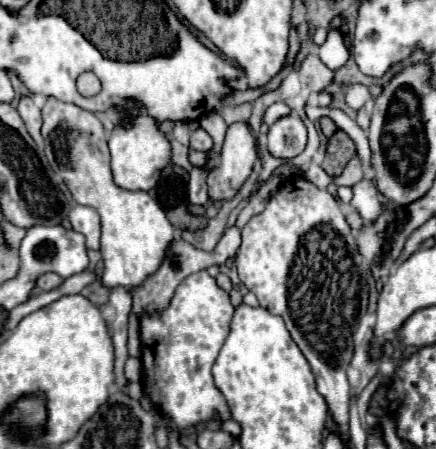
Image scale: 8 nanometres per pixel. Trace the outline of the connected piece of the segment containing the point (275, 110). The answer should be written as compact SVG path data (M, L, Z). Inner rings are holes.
M276 102L276 104L272 104L272 106L268 106L268 108L266 108L262 122L266 122L268 126L272 126L278 118L282 118L282 116L286 116L286 114L290 114L290 108L288 108L286 104Z

